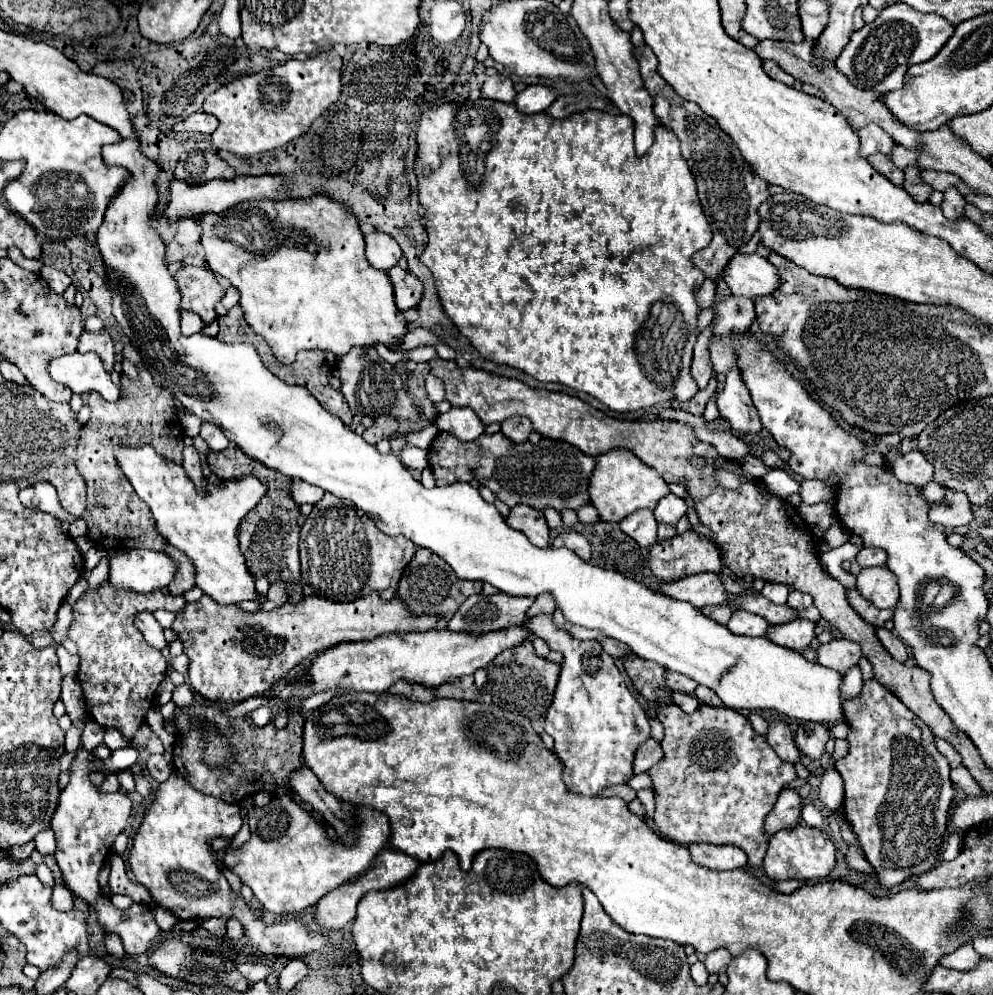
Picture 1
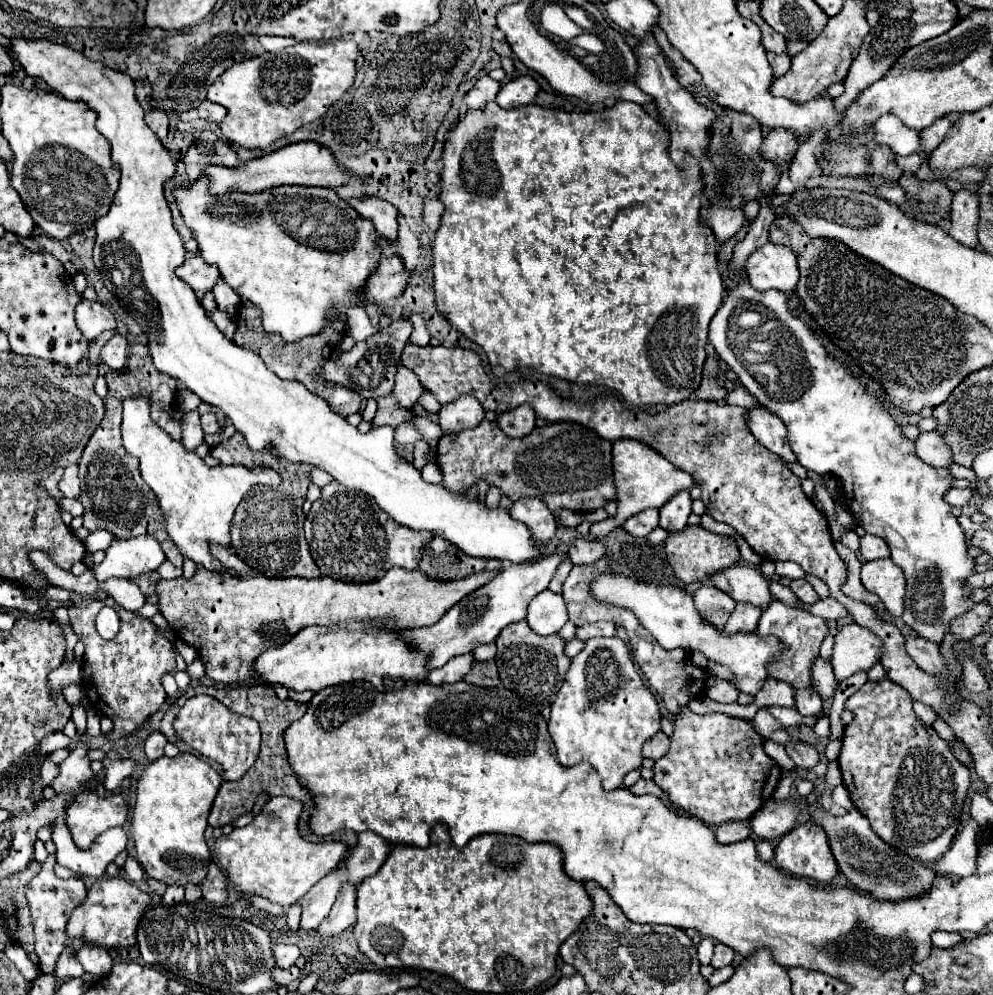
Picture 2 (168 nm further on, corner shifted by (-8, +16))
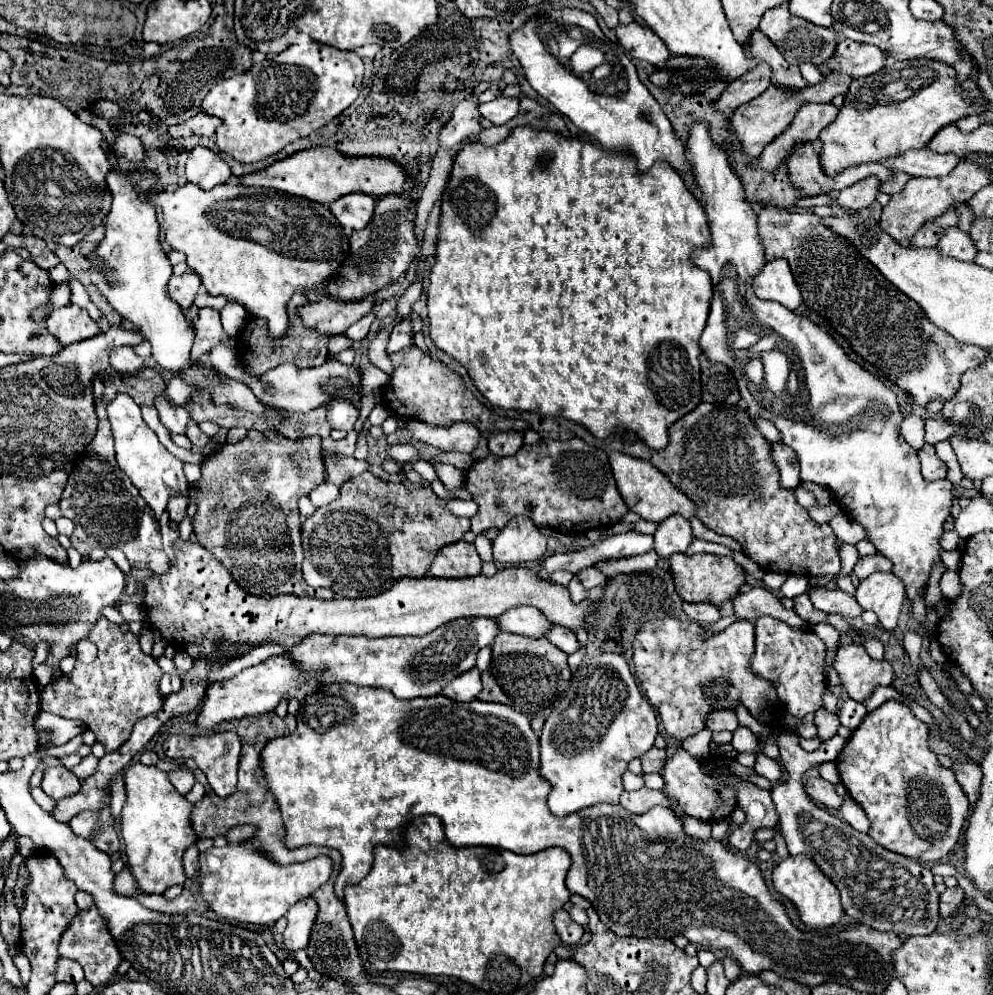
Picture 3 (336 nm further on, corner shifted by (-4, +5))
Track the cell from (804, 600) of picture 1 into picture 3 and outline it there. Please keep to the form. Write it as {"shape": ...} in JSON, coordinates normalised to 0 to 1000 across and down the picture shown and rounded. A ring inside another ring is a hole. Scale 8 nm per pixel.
{"shape":[[[807,596],[803,600],[799,600],[799,606],[801,606],[801,616],[809,622],[809,624],[815,624],[815,626],[831,626],[831,616],[829,614],[823,614],[815,602],[815,598]]]}

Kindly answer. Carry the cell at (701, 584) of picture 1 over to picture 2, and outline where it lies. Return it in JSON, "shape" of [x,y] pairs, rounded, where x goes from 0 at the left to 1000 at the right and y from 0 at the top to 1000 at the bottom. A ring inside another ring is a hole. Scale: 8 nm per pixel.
{"shape":[[[742,567],[738,571],[732,571],[724,577],[718,577],[718,581],[714,581],[712,587],[722,589],[740,605],[760,607],[764,611],[772,611],[778,603],[774,595],[774,583],[756,569]]]}

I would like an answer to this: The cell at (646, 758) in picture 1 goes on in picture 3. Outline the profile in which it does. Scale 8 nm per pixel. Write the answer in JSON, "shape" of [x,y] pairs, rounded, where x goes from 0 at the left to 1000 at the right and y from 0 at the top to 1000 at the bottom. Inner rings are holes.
{"shape":[[[664,751],[654,753],[654,755],[646,761],[648,777],[664,777],[666,771],[670,769],[670,765],[672,765],[672,757],[670,757],[670,753],[664,753]]]}

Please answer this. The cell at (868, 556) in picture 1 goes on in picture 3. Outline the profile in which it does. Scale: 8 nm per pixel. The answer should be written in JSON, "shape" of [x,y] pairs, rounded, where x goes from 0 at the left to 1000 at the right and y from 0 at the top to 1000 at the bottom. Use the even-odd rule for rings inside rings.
{"shape":[[[879,556],[879,558],[873,558],[873,560],[867,560],[859,572],[859,576],[865,580],[865,582],[871,582],[875,580],[877,576],[881,574],[897,574],[897,564],[891,562],[887,556]]]}

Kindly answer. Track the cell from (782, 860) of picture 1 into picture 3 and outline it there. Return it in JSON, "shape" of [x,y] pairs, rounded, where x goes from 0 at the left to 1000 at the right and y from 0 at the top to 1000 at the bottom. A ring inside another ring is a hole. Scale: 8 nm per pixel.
{"shape":[[[795,859],[778,873],[778,889],[780,893],[793,902],[805,916],[807,926],[821,934],[831,934],[843,930],[849,920],[849,912],[845,906],[843,891],[829,879],[823,867],[815,859]]]}

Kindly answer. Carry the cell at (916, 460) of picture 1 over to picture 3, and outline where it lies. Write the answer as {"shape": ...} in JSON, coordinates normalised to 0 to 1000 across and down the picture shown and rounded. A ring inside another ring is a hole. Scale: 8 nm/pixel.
{"shape":[[[930,447],[925,451],[925,463],[927,463],[927,475],[934,483],[946,483],[954,479],[954,467],[944,459],[940,447]]]}

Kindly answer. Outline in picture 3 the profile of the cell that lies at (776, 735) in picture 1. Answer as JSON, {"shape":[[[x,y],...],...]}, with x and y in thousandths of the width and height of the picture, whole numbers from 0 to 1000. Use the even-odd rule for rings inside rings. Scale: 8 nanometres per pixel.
{"shape":[[[813,781],[811,783],[811,797],[819,805],[839,811],[839,813],[845,813],[845,809],[849,807],[849,803],[841,797],[841,791],[835,785],[831,785],[829,781]]]}

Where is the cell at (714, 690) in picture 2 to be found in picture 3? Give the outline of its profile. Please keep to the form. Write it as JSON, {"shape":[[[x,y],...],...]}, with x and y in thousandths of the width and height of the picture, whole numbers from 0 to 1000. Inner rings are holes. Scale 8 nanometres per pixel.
{"shape":[[[724,711],[724,713],[718,713],[714,715],[712,719],[712,731],[716,735],[740,735],[744,729],[742,725],[742,719],[738,713],[734,711]]]}

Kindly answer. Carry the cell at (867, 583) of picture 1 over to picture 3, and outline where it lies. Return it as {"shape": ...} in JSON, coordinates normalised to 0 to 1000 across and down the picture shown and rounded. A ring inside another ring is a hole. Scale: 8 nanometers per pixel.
{"shape":[[[879,576],[867,584],[861,602],[869,612],[883,616],[891,634],[899,634],[905,626],[911,604],[911,590],[909,584],[899,576]]]}

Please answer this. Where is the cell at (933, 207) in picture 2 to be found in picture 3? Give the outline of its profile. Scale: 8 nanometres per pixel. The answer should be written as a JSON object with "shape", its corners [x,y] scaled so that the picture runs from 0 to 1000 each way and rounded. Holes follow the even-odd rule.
{"shape":[[[954,210],[948,218],[927,226],[917,240],[917,246],[919,248],[942,248],[950,236],[950,232],[960,226],[964,226],[964,214],[962,214],[962,210]]]}

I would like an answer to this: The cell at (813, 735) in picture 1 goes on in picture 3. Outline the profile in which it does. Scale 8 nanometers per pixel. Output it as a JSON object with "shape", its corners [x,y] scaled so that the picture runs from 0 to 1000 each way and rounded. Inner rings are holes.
{"shape":[[[772,618],[760,624],[760,658],[756,660],[756,672],[758,672],[758,676],[762,680],[776,684],[776,688],[780,690],[780,694],[784,698],[784,705],[791,711],[791,715],[795,715],[803,723],[811,721],[813,717],[823,715],[829,709],[827,696],[829,696],[829,692],[833,688],[829,668],[831,668],[831,646],[819,634],[795,630],[789,624],[772,620]]]}

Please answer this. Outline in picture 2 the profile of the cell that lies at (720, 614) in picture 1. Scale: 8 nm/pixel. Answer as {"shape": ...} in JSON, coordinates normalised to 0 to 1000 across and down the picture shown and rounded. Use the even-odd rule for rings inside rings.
{"shape":[[[716,588],[702,591],[698,595],[698,605],[700,605],[700,611],[706,615],[706,619],[722,631],[730,629],[730,625],[734,623],[736,615],[742,607],[736,599],[732,599],[730,595],[726,595],[724,591]]]}

